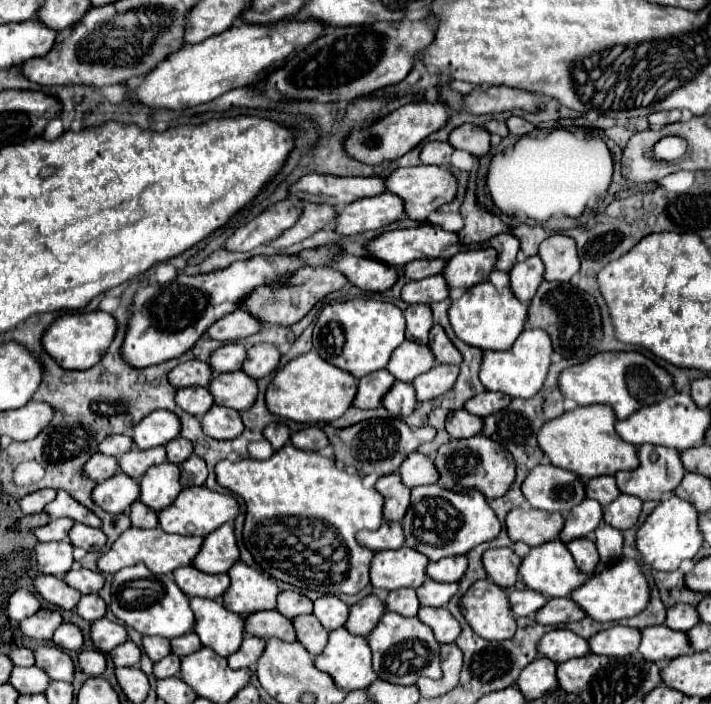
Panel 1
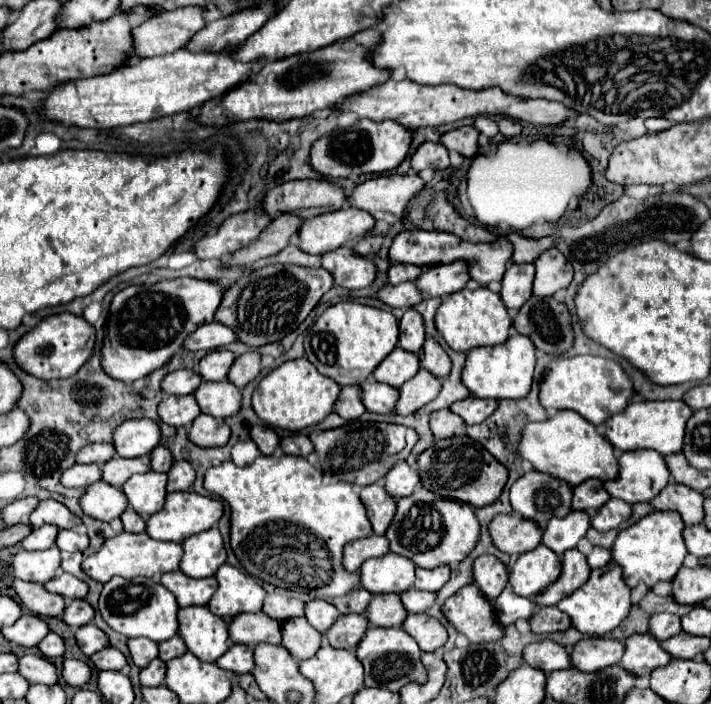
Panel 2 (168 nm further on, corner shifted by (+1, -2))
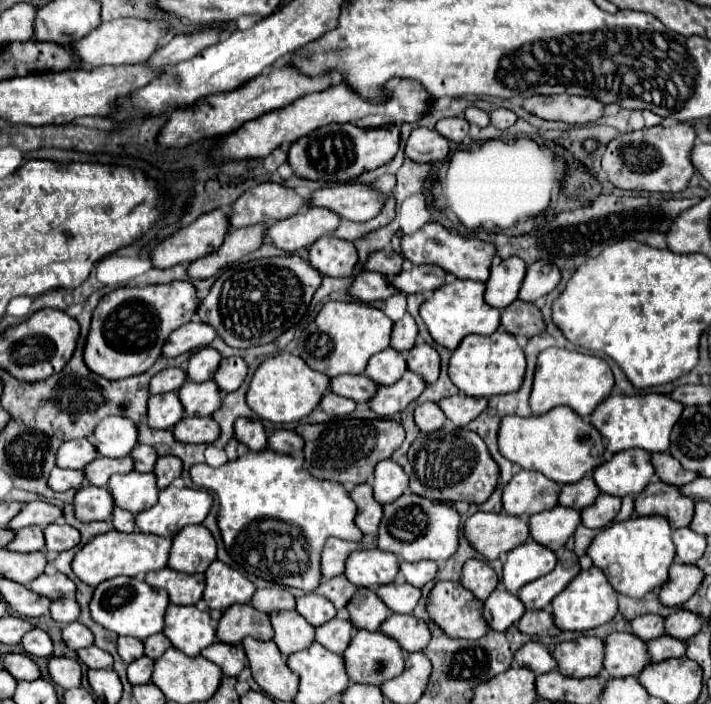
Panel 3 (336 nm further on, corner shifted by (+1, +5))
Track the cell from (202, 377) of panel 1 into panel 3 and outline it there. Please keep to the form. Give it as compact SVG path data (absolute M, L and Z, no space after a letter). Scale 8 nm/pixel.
M163 369L149 381L149 393L157 395L157 393L177 391L185 383L185 379L187 375L183 369Z

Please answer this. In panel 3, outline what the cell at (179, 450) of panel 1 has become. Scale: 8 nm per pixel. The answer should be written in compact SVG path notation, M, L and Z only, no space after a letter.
M135 445L131 451L133 463L135 463L135 471L139 473L149 473L153 471L153 465L157 461L157 453L153 453L153 449L149 445Z

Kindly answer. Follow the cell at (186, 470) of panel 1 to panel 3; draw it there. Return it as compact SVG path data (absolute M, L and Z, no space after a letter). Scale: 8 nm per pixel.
M173 455L159 457L155 463L155 469L153 469L153 473L157 477L157 487L159 489L169 487L169 483L181 475L181 469L183 469L183 465L181 465L181 461L177 461L177 457L173 457Z

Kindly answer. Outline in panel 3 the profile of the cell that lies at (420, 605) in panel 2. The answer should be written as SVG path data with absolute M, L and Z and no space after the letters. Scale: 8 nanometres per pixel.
M389 583L375 589L377 597L395 613L411 613L421 599L421 591L409 583Z

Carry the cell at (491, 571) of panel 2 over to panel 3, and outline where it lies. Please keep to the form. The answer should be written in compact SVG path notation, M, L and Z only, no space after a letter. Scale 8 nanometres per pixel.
M469 559L463 565L461 585L469 589L479 601L485 601L493 589L497 587L497 575L495 571L481 559Z

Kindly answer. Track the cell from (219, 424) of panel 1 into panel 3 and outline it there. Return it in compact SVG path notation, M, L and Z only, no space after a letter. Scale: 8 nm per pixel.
M183 417L171 431L179 443L213 443L219 437L217 423L211 417Z

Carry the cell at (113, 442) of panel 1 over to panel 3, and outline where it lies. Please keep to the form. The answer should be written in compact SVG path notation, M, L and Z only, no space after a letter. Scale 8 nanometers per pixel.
M73 439L73 441L65 441L59 447L55 455L55 465L61 469L83 469L95 457L97 451L93 449L93 443L89 439Z

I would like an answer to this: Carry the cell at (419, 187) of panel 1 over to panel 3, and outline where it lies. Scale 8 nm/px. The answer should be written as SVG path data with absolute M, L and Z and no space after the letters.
M339 183L333 187L323 187L311 193L309 205L323 207L337 213L341 219L347 221L369 221L379 215L383 207L385 195L373 191L367 185L355 183Z

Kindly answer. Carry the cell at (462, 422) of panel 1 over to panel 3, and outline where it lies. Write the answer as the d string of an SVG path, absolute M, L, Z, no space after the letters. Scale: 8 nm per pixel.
M423 403L415 409L413 413L415 423L421 431L429 433L429 431L437 431L443 423L445 423L445 415L441 415L441 409L437 403Z

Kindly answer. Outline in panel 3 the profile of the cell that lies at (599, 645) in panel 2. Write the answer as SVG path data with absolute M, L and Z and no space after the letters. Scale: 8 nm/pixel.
M581 635L573 641L555 645L551 655L557 663L557 671L565 677L595 677L601 671L603 641L597 637Z

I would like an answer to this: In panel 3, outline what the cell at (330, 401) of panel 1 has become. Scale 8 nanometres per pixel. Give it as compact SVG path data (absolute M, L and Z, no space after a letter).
M279 353L275 357L265 359L257 371L251 377L249 389L247 389L247 405L253 413L257 413L261 419L267 419L271 423L283 425L299 421L301 417L309 415L321 401L323 393L329 389L329 377L323 373L317 373L301 361L301 357Z

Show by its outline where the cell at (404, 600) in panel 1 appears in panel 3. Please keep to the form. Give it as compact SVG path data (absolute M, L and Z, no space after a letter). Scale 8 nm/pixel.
M359 589L345 605L345 609L353 627L367 631L377 631L379 625L387 619L389 611L385 605L381 605L381 599L373 593L373 589Z

